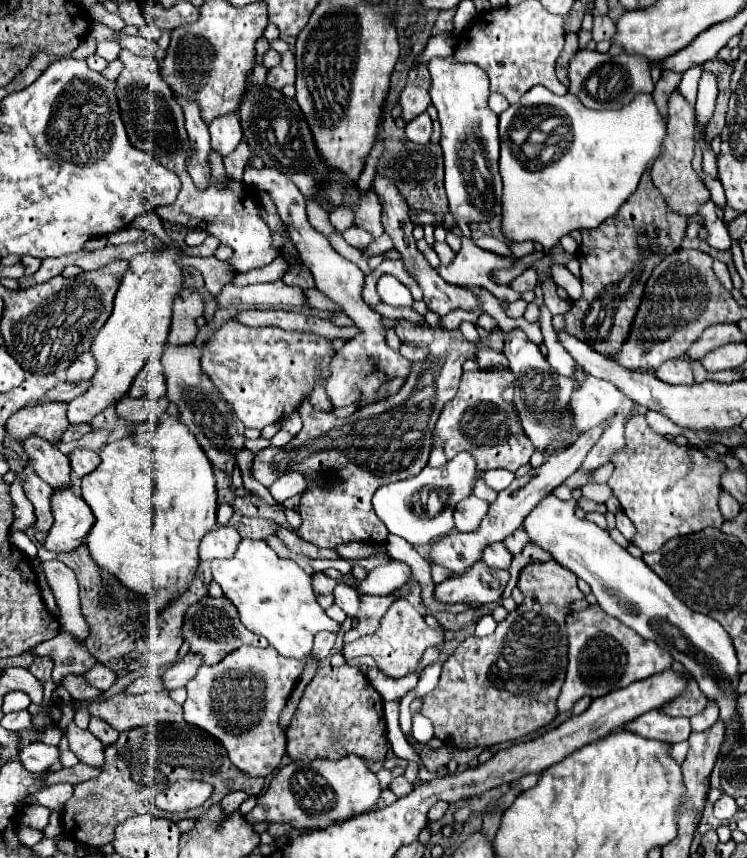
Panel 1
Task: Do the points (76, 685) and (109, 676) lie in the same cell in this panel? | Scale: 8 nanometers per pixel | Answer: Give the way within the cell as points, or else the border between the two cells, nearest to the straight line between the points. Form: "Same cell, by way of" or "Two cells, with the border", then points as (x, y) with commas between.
Two cells, with the border (84, 675), (84, 680), (86, 680), (86, 682), (90, 686), (98, 688), (98, 690), (103, 690), (103, 692)

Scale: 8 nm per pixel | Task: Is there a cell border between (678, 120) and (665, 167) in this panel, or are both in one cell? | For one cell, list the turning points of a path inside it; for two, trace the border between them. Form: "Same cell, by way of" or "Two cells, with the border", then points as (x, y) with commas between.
Same cell, by way of (668, 161)

